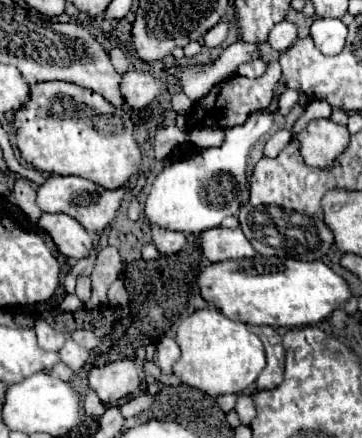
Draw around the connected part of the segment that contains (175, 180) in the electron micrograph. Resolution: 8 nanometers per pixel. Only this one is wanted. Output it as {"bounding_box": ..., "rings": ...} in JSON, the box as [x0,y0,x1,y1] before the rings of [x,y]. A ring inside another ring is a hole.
{"bounding_box":[145,110,275,234],"rings":[[[259,110],[249,116],[243,126],[225,130],[225,144],[207,148],[201,154],[169,164],[155,178],[145,202],[145,218],[151,226],[179,230],[185,234],[201,234],[221,224],[225,216],[237,216],[249,198],[247,156],[251,146],[265,136],[275,120],[275,112]]]}

